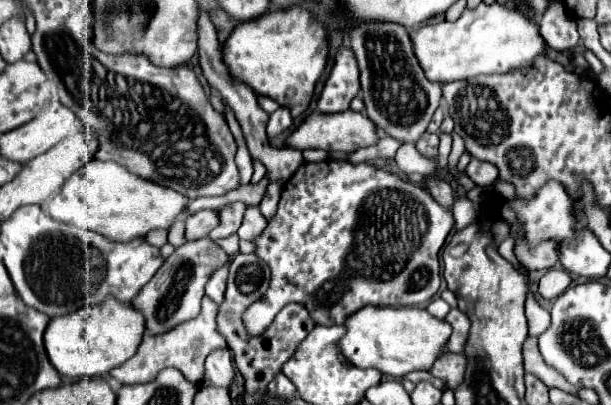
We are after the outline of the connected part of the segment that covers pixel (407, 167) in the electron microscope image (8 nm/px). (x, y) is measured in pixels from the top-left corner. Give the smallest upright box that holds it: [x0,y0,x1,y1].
[395,144,437,176]

